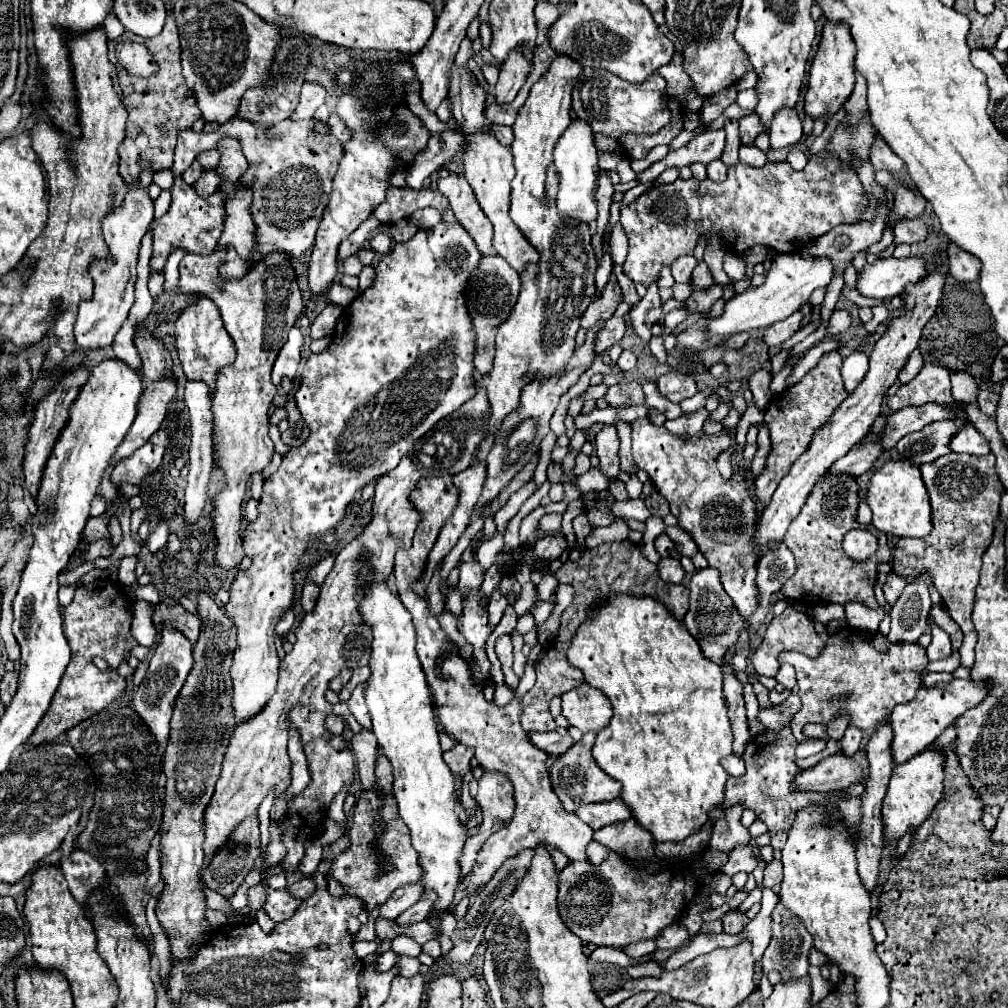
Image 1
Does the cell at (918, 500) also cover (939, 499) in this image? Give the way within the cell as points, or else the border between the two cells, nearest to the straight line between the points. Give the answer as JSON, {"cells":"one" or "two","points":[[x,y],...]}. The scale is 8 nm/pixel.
{"cells":"two","points":[[895,539],[903,537],[924,538],[924,536],[928,536],[932,531],[932,507],[930,506],[927,488],[922,480],[919,467]]}

